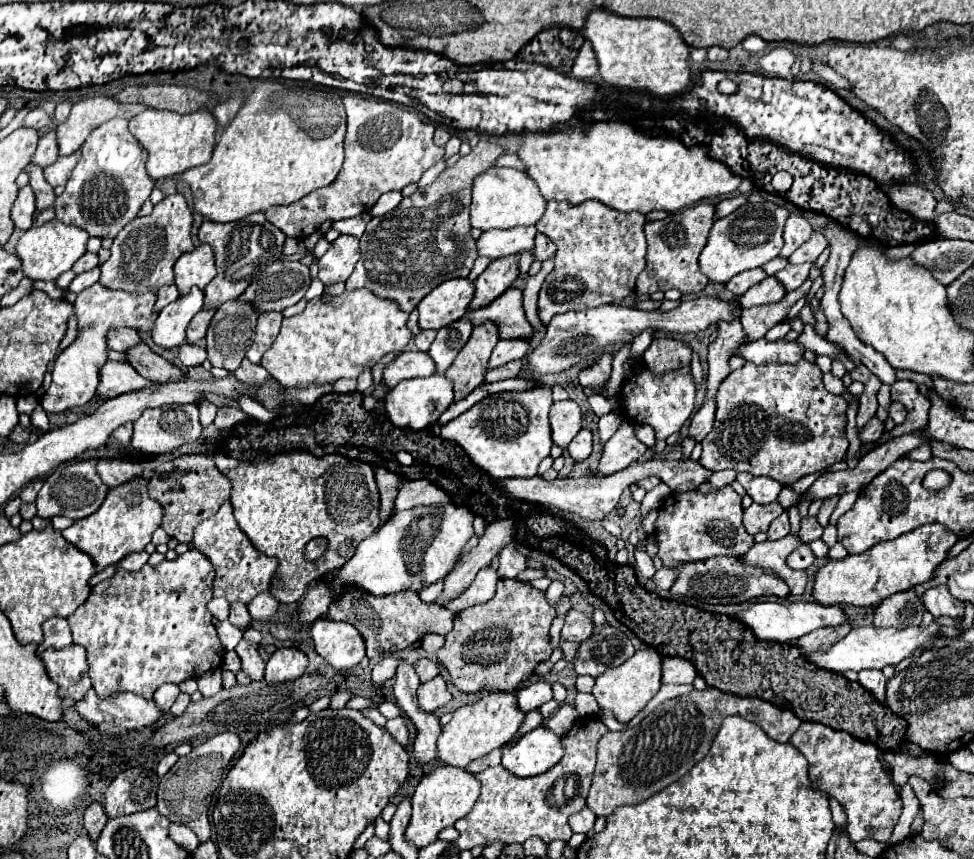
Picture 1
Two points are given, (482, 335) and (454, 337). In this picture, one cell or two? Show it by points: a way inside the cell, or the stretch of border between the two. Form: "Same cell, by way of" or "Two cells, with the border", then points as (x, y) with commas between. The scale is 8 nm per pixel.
Two cells, with the border (444, 374), (446, 369), (454, 362), (460, 349), (470, 339), (473, 326)

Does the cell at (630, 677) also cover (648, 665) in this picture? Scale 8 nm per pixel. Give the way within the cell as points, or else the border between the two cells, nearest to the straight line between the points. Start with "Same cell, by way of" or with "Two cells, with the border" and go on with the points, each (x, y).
Same cell, by way of (639, 675)

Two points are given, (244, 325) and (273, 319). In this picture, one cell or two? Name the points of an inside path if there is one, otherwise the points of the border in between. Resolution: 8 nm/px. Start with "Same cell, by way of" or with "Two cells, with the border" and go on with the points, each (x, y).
Two cells, with the border (245, 358), (248, 349), (252, 346), (255, 337), (255, 328), (257, 322), (259, 322), (259, 316), (261, 315), (261, 312)

